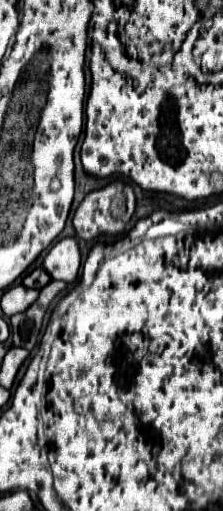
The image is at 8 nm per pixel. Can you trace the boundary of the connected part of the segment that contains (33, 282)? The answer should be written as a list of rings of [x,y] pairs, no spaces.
[[[37,268],[37,270],[29,272],[29,274],[25,276],[25,280],[23,280],[23,284],[25,284],[27,288],[35,288],[35,290],[45,288],[47,282],[51,282],[51,276],[49,276],[43,268]]]

